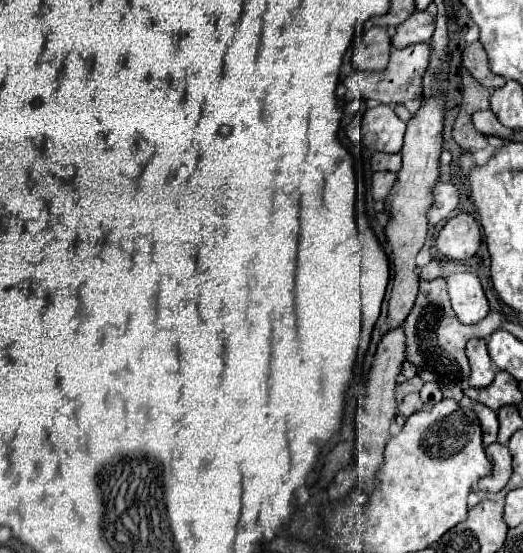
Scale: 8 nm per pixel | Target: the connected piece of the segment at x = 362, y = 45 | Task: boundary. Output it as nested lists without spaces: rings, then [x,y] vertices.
[[[370,27],[354,39],[352,69],[358,71],[382,71],[388,65],[390,35],[384,27]]]

